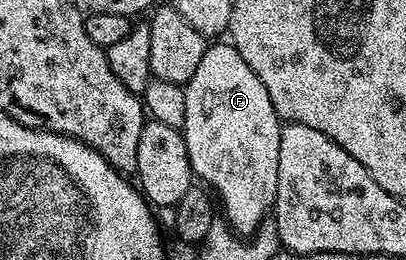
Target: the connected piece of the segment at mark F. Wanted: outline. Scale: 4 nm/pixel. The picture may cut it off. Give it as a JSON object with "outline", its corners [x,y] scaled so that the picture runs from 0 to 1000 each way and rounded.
{"outline":[[[522,165],[510,177],[498,212],[498,231],[488,242],[488,262],[478,269],[478,288],[463,308],[453,331],[453,362],[458,365],[458,473],[451,488],[453,546],[458,550],[458,581],[468,596],[468,642],[475,669],[485,685],[493,681],[505,715],[552,785],[549,831],[557,838],[574,885],[591,904],[618,904],[653,862],[650,835],[672,815],[680,754],[685,750],[685,565],[690,562],[690,500],[695,469],[690,450],[675,427],[675,396],[665,396],[665,365],[655,365],[655,335],[645,335],[645,304],[635,304],[635,288],[626,288],[626,273],[616,273],[616,258],[606,258],[606,227],[596,227],[596,212],[586,212],[586,196],[569,165],[552,173],[532,173],[542,165]]]}

